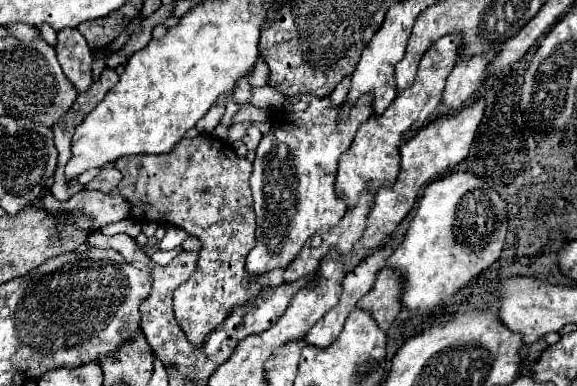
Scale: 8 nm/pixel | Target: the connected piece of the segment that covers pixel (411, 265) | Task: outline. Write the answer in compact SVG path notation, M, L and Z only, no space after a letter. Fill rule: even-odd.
M451 173L443 179L429 183L419 199L415 217L409 223L409 229L401 241L401 245L387 259L387 267L403 277L401 289L401 305L415 313L425 313L441 305L441 301L455 295L459 289L467 287L471 279L475 279L483 269L493 265L493 261L501 255L507 233L507 205L499 197L495 189L491 189L485 181L477 179L473 173Z

